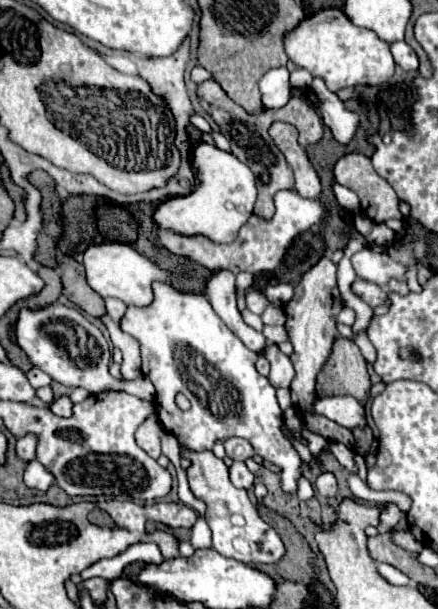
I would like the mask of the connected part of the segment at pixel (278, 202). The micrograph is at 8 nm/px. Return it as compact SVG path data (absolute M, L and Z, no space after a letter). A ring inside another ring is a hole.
M293 189L277 191L275 193L275 215L269 221L261 219L257 215L251 215L249 221L241 227L241 231L233 243L215 245L215 243L209 243L205 237L179 237L179 235L163 231L163 229L159 229L159 243L167 251L181 255L181 257L187 257L191 261L195 261L195 249L199 249L199 251L203 249L201 257L203 257L203 267L207 267L207 269L227 269L235 275L241 271L263 273L263 271L277 269L289 243L299 233L307 231L311 225L319 225L323 215L325 215L325 209L323 209L319 199L307 201L307 199L299 197L299 193L295 193Z

